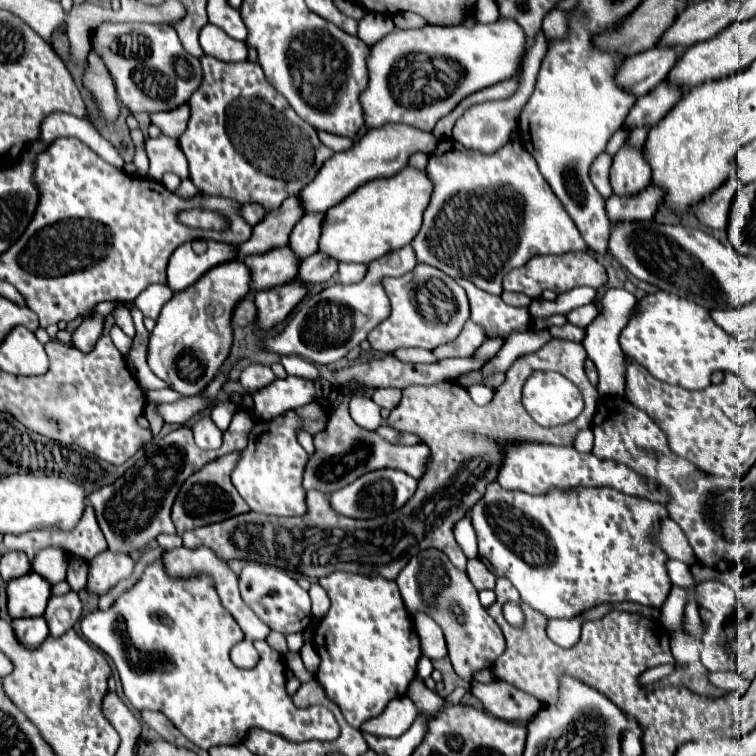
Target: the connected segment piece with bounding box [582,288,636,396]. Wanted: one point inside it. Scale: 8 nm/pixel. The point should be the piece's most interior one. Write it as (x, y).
(601, 340)

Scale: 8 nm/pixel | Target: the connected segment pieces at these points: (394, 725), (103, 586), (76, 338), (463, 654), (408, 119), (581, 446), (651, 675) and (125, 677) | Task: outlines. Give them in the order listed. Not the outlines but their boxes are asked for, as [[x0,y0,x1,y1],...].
[[360,696,418,736],[86,550,134,596],[72,314,104,352],[396,548,504,682],[360,20,524,132],[574,428,594,452],[638,664,674,686],[82,560,340,750]]

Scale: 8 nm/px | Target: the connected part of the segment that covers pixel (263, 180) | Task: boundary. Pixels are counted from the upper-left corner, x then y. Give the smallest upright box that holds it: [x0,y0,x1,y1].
[178,56,334,210]

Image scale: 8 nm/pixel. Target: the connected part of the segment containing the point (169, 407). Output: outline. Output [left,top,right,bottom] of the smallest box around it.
[158,396,208,424]

